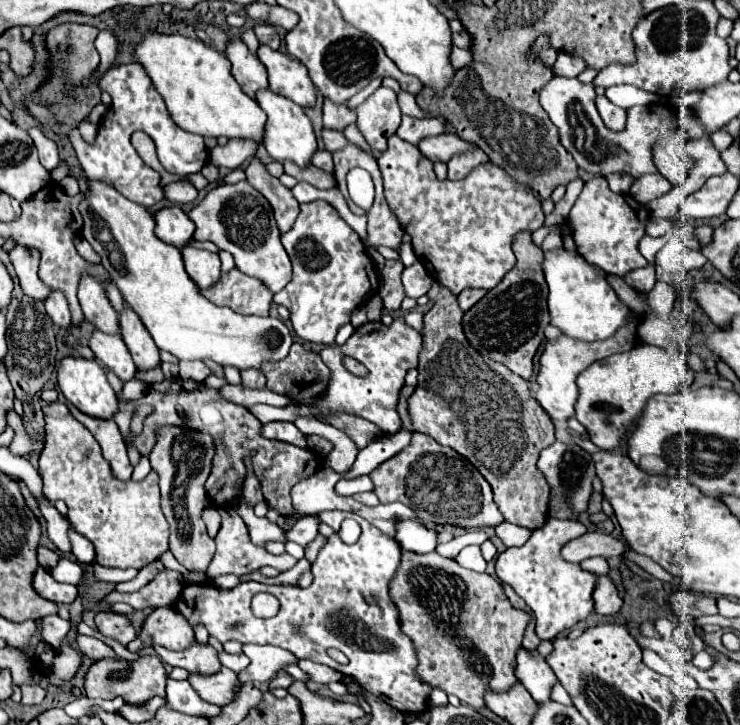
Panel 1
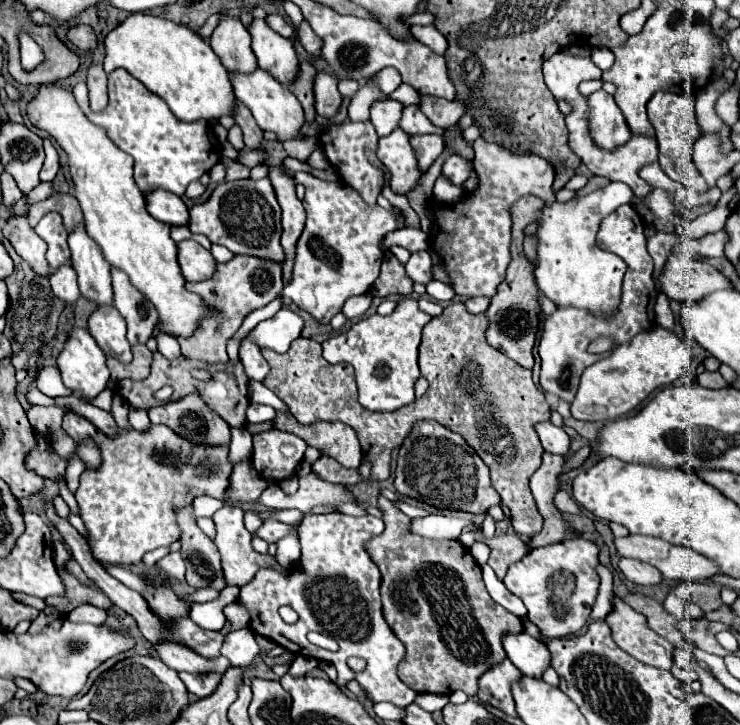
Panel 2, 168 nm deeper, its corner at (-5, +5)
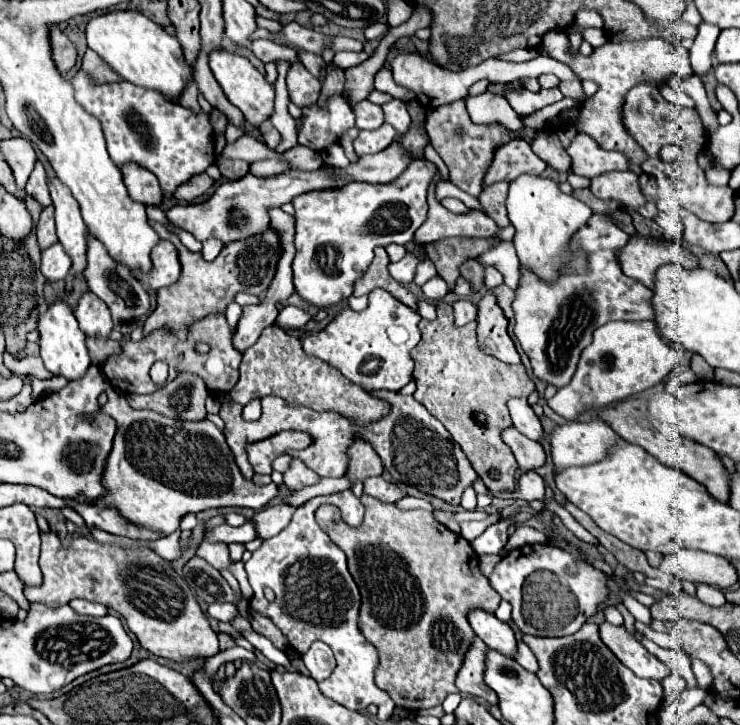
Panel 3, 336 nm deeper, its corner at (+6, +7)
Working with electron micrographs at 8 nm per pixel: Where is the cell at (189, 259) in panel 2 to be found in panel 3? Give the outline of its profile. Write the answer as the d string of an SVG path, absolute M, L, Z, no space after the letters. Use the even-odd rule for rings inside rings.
M160 240L156 244L156 250L152 250L152 274L140 274L134 272L134 276L148 284L152 290L158 290L162 286L174 284L182 274L182 266L178 260L178 248L170 240Z

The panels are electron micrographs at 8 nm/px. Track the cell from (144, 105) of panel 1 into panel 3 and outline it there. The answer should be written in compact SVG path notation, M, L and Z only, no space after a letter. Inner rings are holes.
M78 72L72 78L72 86L74 96L84 110L102 122L112 162L118 168L134 162L150 170L160 180L164 192L172 194L178 184L186 182L194 174L202 174L216 160L214 132L208 114L194 114L180 104L164 102L164 98L154 90L144 90L124 80L98 86L92 84L84 72Z

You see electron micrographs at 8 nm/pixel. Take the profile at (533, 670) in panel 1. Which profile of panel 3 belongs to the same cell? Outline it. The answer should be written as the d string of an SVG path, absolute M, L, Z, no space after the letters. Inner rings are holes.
M474 610L472 614L468 614L468 620L472 622L476 636L484 640L488 648L494 648L508 658L516 658L518 644L510 624L498 620L494 614L488 614L484 610Z

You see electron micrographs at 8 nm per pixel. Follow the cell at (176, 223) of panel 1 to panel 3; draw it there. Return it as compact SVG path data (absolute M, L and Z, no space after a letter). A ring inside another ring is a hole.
M124 166L122 176L132 200L144 206L160 206L162 190L158 178L152 172L144 170L142 166Z

